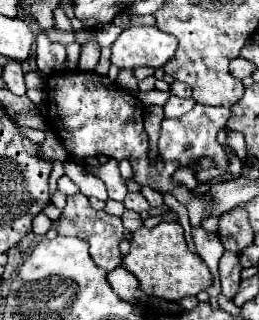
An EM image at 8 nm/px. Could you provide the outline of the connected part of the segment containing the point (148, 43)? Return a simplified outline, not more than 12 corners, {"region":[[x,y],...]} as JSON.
{"region":[[131,26],[111,46],[117,68],[161,68],[177,42]]}

